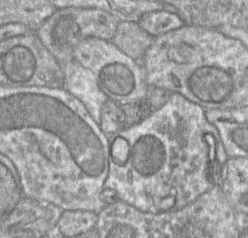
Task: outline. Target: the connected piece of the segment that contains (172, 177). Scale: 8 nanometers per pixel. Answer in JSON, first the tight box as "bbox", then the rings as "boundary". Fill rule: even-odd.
{"bbox":[104,93,229,214],"boundary":[[[171,93],[161,107],[153,109],[142,121],[130,127],[121,127],[116,133],[109,135],[109,146],[109,169],[104,188],[115,190],[119,200],[138,210],[154,214],[179,210],[195,201],[215,185],[213,176],[221,174],[221,167],[229,158],[218,129],[206,119],[205,109],[179,93]],[[167,196],[175,197],[175,204],[171,208],[160,208],[160,201]]]}

